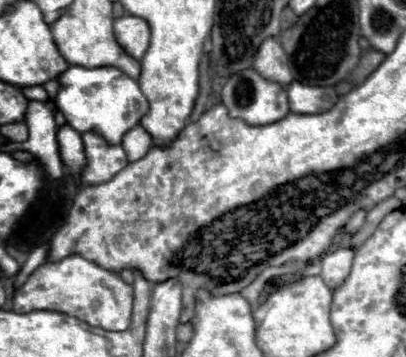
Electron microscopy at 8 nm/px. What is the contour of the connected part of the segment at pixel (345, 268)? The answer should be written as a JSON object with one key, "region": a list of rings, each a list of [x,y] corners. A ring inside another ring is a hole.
{"region":[[[336,249],[336,251],[326,253],[322,257],[322,261],[320,261],[320,265],[322,265],[320,277],[332,291],[338,289],[346,281],[346,277],[350,275],[352,259],[354,259],[352,249]]]}

